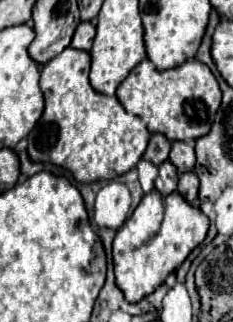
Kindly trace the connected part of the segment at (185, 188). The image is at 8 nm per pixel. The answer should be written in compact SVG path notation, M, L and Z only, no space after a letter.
M190 171L186 175L180 175L178 179L178 189L176 189L188 203L198 199L198 177Z

